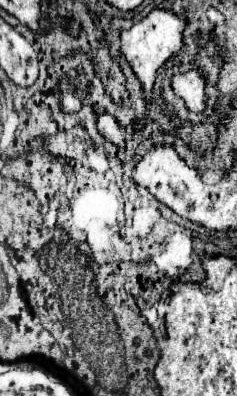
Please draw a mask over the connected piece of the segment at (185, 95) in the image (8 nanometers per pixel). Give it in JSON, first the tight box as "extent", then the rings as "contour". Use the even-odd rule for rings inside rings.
{"extent":[170,68,208,114],"contour":[[[194,68],[194,70],[172,76],[170,86],[184,100],[184,104],[190,112],[196,112],[196,114],[204,112],[208,96],[206,96],[204,72],[200,68]]]}

